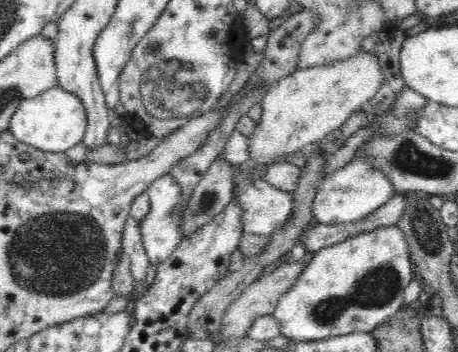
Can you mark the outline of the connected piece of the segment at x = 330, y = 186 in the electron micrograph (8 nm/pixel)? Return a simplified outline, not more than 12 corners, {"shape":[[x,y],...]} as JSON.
{"shape":[[364,153],[320,183],[318,224],[375,214],[396,195]]}

